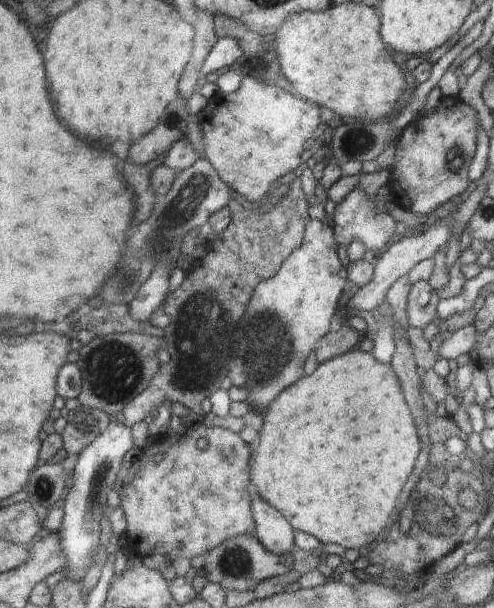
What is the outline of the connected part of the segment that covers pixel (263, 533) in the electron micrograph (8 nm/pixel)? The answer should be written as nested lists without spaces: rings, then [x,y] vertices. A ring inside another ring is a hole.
[[[253,493],[253,512],[255,514],[256,534],[261,543],[272,554],[288,554],[292,548],[292,528],[287,518],[268,502]]]

